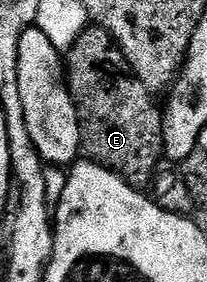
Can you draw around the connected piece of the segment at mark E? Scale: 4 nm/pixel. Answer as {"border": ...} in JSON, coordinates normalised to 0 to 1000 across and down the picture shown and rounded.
{"border":[[[435,89],[406,121],[372,131],[324,184],[309,227],[333,333],[372,387],[372,422],[391,429],[391,528],[425,571],[473,574],[536,613],[575,621],[618,660],[715,663],[783,585],[778,546],[802,543],[787,390],[739,365],[744,337],[643,273],[604,188],[565,167],[565,145],[478,89]]]}

